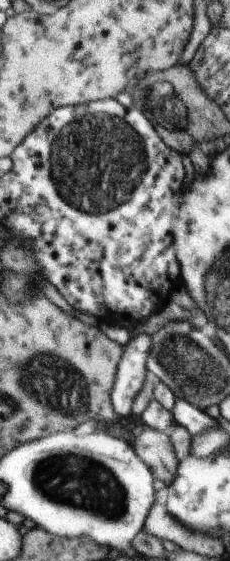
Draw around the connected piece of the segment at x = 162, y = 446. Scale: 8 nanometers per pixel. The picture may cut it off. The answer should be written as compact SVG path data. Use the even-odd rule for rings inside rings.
M145 427L138 437L130 440L141 458L149 465L158 481L170 485L175 479L178 461L168 433Z

